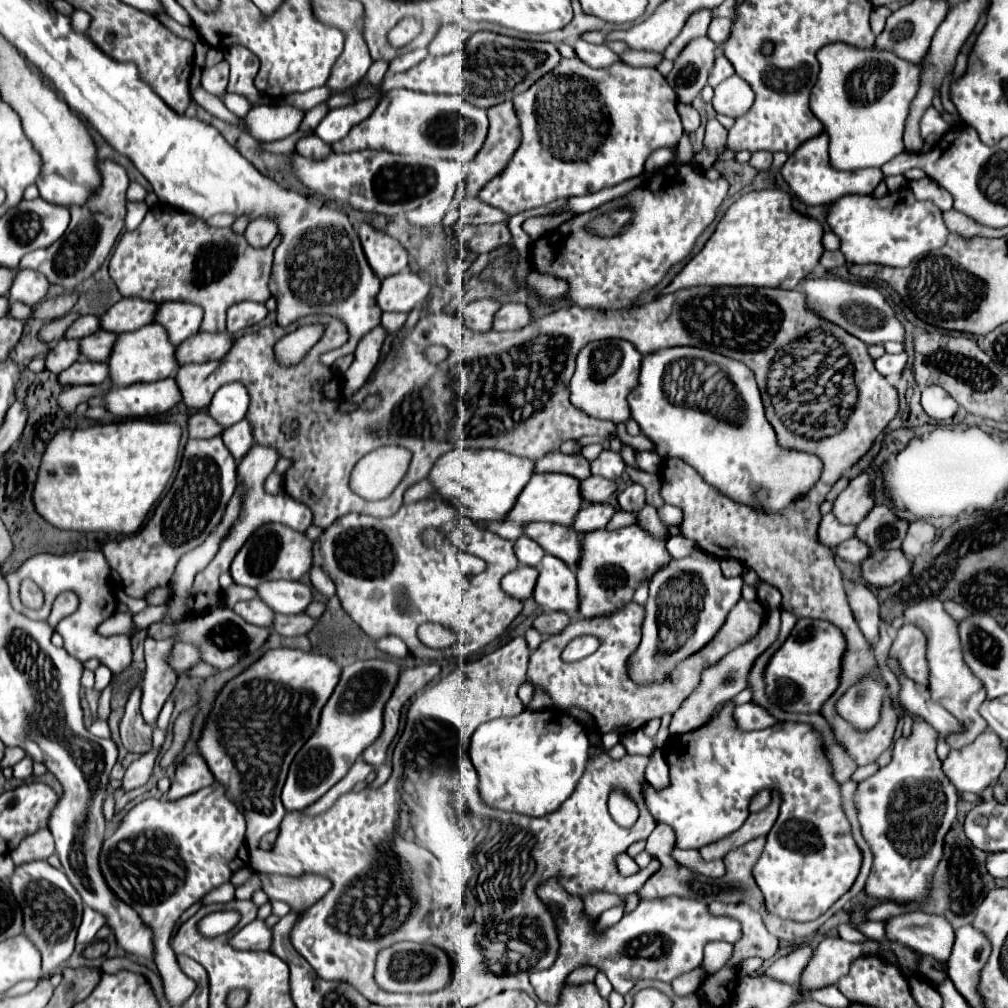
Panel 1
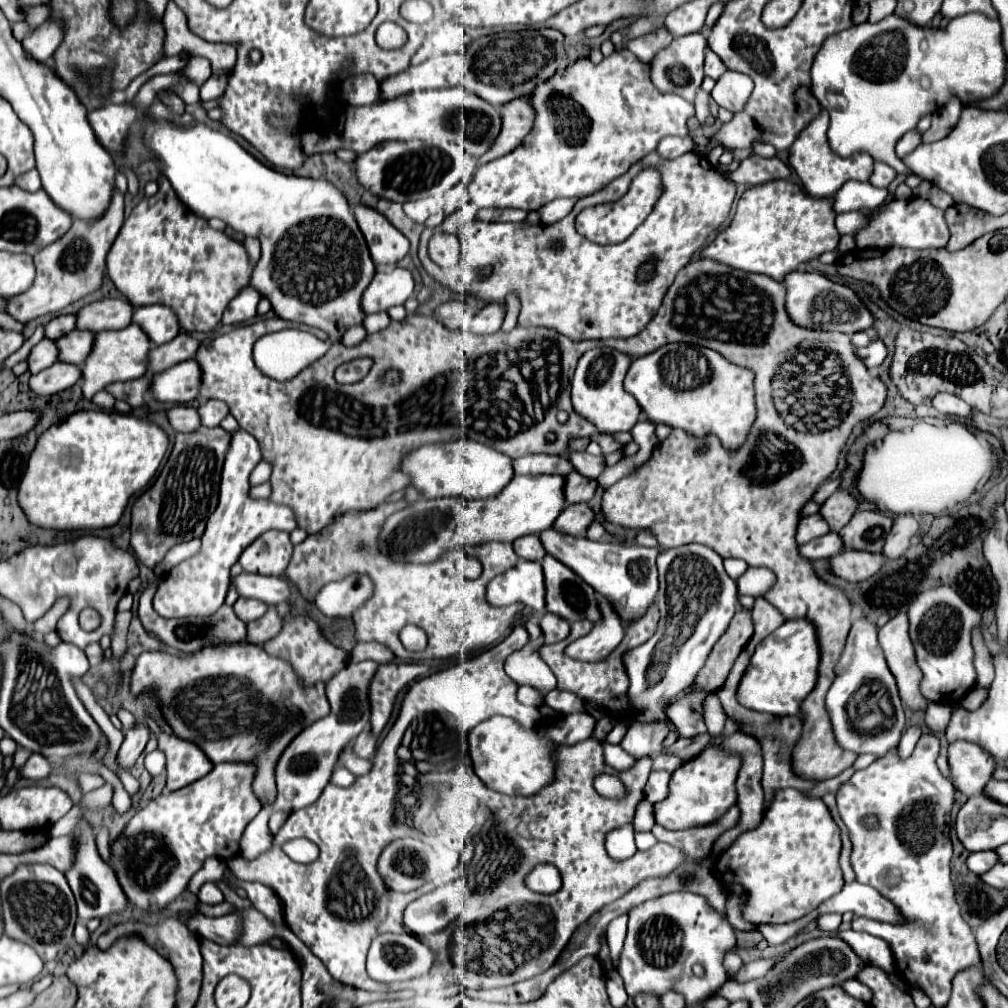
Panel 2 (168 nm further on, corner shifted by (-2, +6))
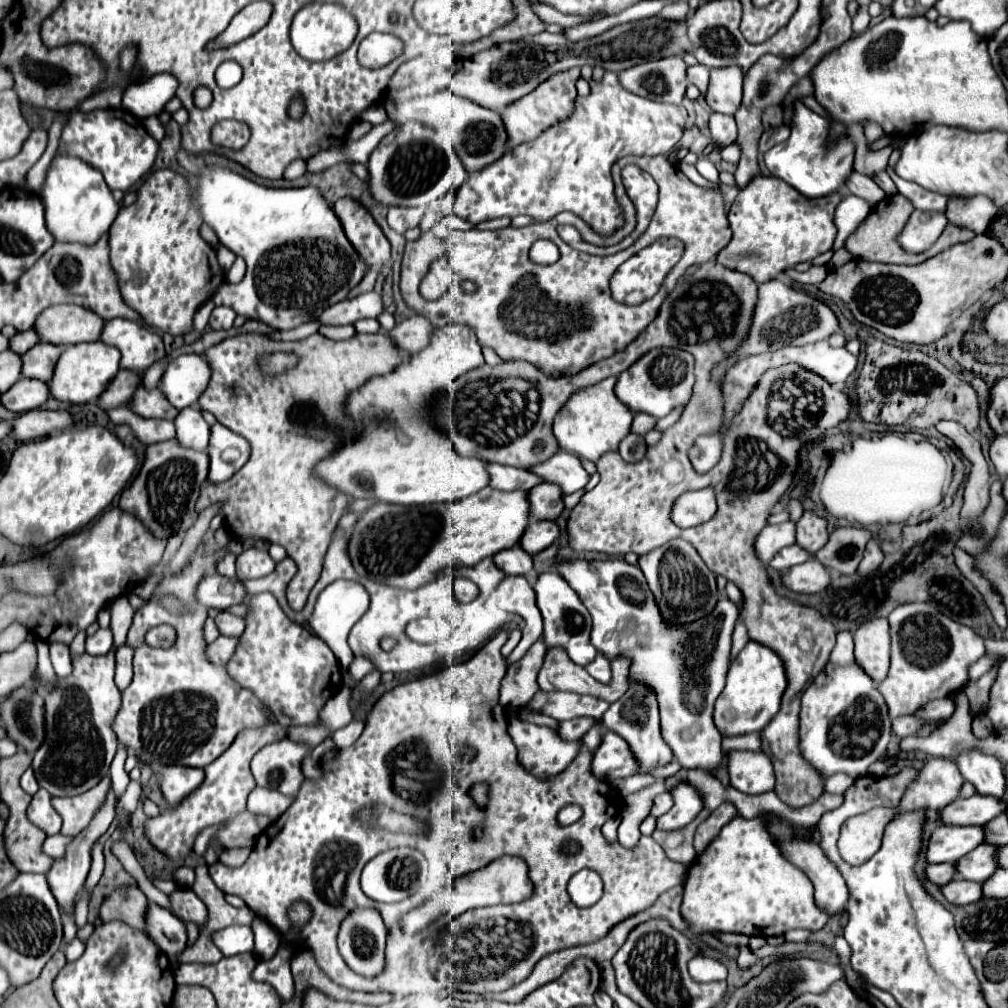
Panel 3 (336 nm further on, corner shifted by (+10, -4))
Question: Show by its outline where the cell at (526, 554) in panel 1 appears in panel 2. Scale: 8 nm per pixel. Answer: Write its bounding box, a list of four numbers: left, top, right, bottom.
[513,534,545,562]

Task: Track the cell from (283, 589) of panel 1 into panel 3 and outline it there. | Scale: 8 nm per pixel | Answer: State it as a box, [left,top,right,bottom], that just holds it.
[197,574,247,610]

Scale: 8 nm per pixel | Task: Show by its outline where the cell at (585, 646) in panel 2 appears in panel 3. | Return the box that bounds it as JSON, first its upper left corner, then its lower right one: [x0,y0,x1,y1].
[585,654,611,682]

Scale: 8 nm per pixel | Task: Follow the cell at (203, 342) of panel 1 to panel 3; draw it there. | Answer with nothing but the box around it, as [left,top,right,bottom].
[99,370,143,408]

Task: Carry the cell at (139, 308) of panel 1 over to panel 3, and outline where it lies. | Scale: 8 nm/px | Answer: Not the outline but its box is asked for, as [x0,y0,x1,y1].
[35,304,105,346]

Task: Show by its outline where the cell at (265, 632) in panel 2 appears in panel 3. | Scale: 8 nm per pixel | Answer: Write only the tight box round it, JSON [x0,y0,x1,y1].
[207,636,239,664]

